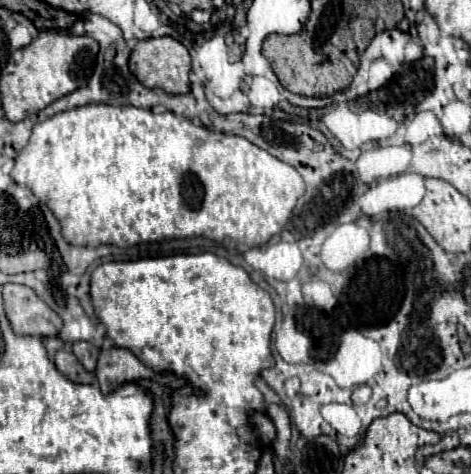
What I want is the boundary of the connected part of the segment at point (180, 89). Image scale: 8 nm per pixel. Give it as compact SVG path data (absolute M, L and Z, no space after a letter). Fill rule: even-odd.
M157 37L157 39L139 41L131 53L129 69L145 87L161 87L165 93L171 93L171 95L183 95L191 91L191 83L189 83L191 55L187 47L173 37Z

